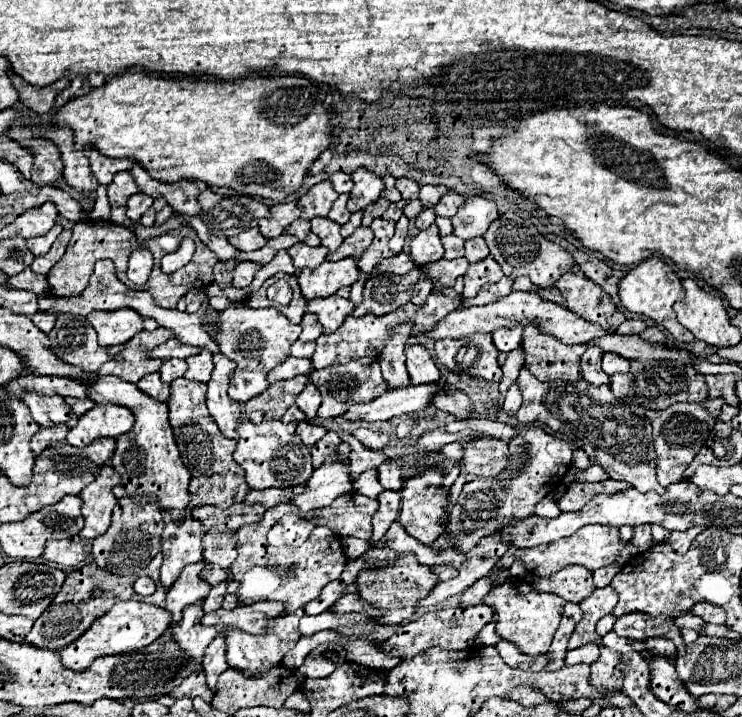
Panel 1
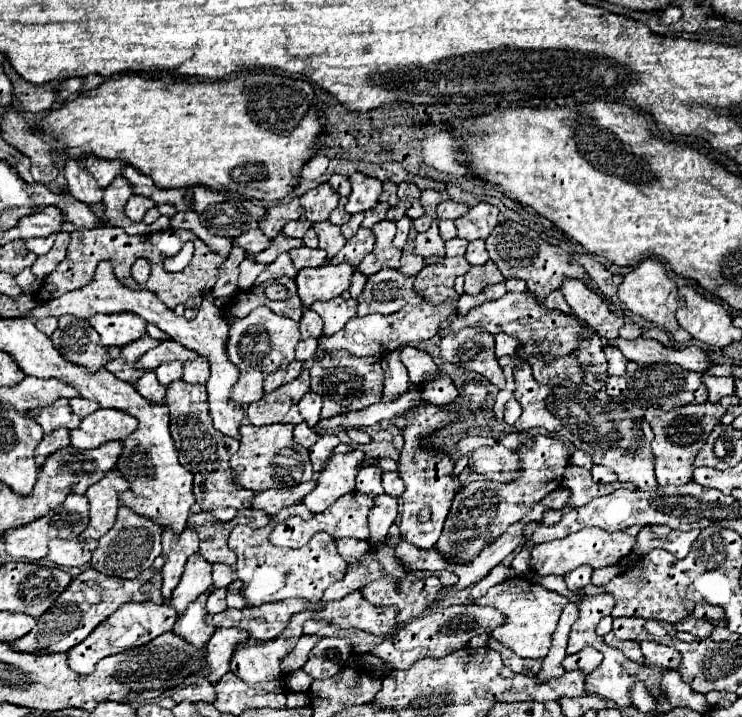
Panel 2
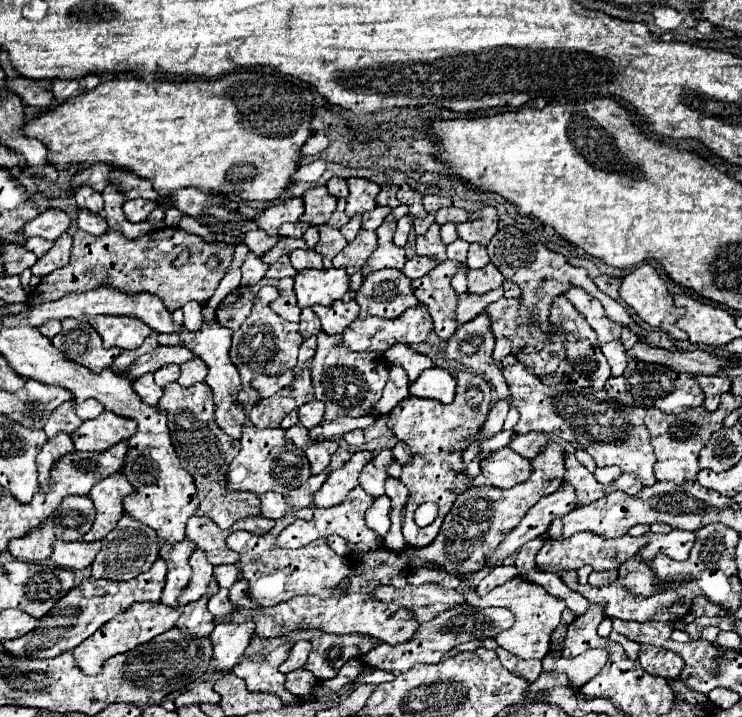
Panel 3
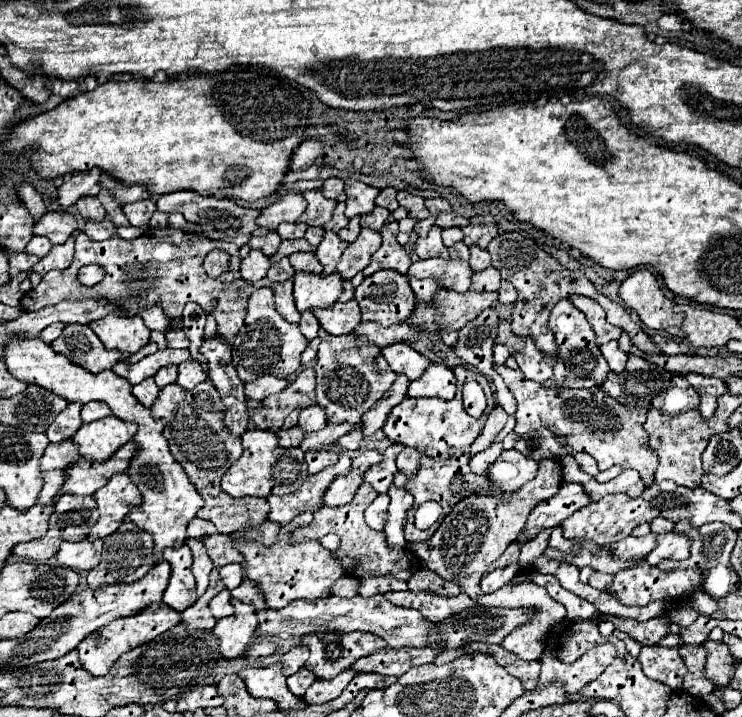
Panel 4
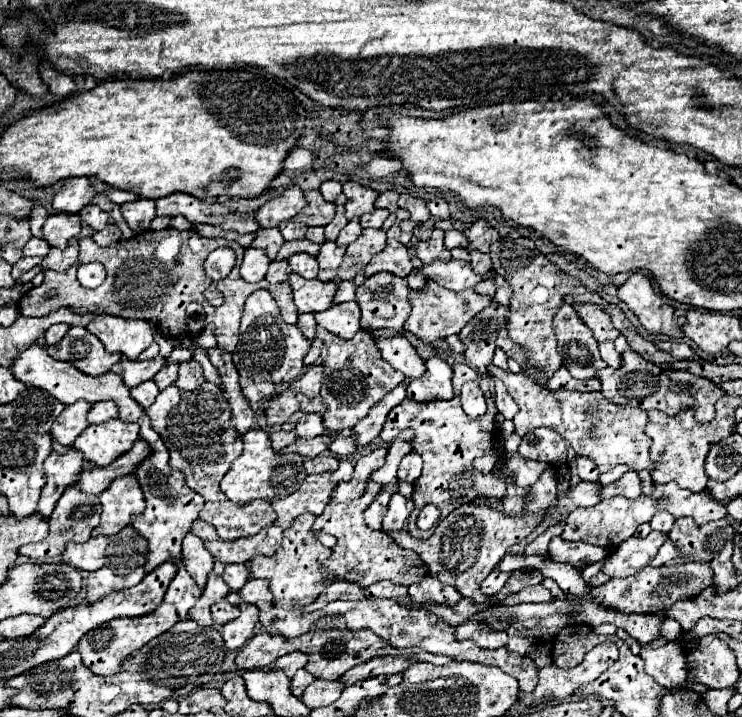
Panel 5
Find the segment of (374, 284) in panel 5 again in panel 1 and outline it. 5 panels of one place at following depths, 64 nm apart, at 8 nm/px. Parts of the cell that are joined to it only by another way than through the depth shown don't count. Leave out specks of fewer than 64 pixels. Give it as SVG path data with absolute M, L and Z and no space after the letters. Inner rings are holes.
M418 266L412 268L408 274L398 276L398 274L380 274L380 276L372 276L366 286L364 286L364 300L362 304L358 304L354 308L354 316L366 316L366 314L374 314L374 316L384 316L388 312L394 312L398 308L402 308L408 302L414 302L418 306L422 306L428 298L428 294L432 292L434 282L428 278L428 274ZM418 276L422 276L422 296L420 292L410 294L408 286L418 282Z

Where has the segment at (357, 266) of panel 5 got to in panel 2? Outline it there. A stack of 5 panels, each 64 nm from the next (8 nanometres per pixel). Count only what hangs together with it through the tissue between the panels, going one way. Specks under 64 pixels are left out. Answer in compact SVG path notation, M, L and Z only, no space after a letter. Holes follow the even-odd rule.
M358 228L358 232L344 244L344 248L330 258L330 264L340 264L340 262L350 262L352 266L360 264L360 260L372 252L374 246L374 234L368 228Z

